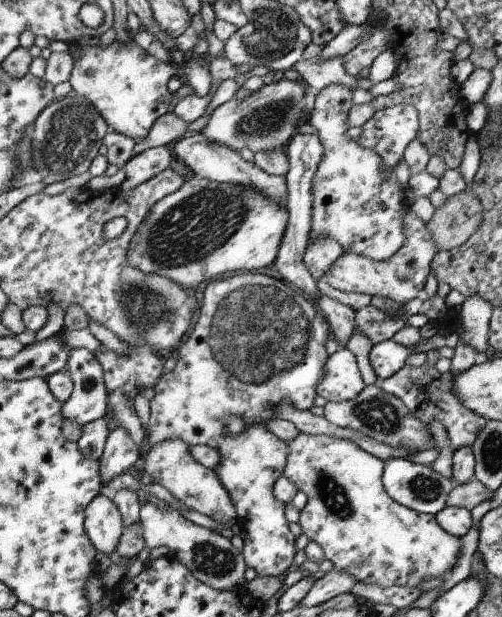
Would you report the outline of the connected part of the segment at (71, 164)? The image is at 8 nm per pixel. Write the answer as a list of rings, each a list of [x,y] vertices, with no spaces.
[[[70,93],[65,98],[56,99],[35,121],[30,135],[34,137],[35,144],[34,169],[20,179],[21,187],[42,181],[45,185],[62,182],[89,171],[109,131],[108,123],[102,118],[100,111],[86,97]]]

